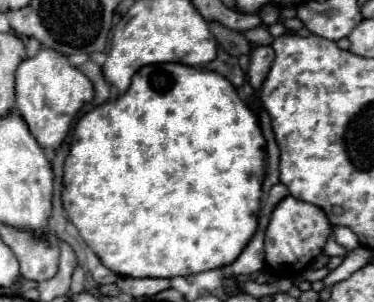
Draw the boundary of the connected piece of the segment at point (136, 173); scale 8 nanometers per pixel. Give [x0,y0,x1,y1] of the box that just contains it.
[63,63,265,279]

